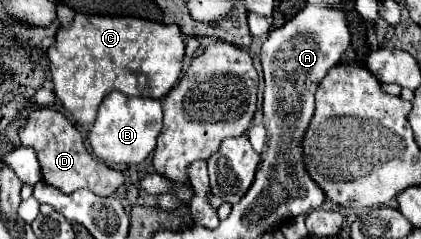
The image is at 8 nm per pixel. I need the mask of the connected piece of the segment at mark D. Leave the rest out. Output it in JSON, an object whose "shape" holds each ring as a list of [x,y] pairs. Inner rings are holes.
{"shape":[[[48,108],[34,110],[28,116],[26,126],[20,128],[20,142],[24,146],[30,146],[36,150],[44,180],[50,186],[62,190],[64,194],[72,194],[80,188],[88,188],[98,196],[112,196],[124,184],[122,172],[96,160],[86,150],[86,146],[82,144],[82,134],[76,130],[76,126],[62,112],[48,110]]]}

